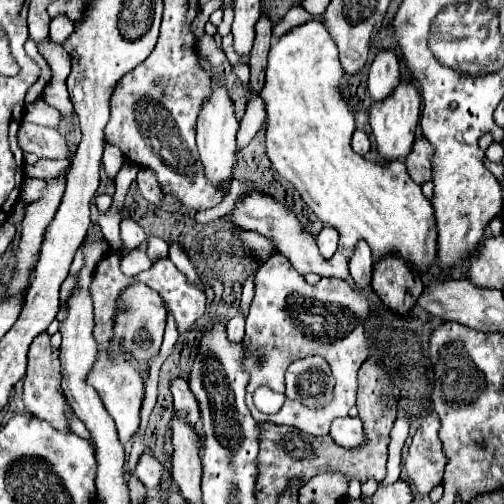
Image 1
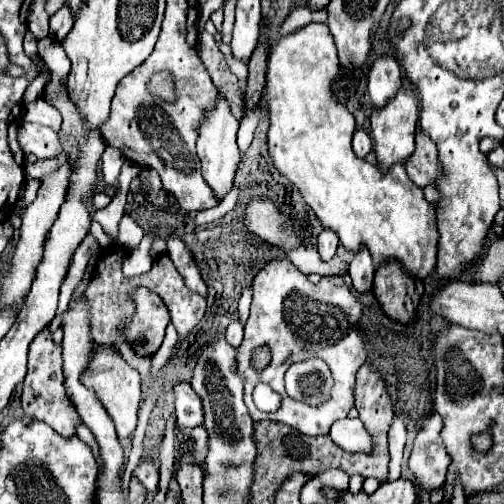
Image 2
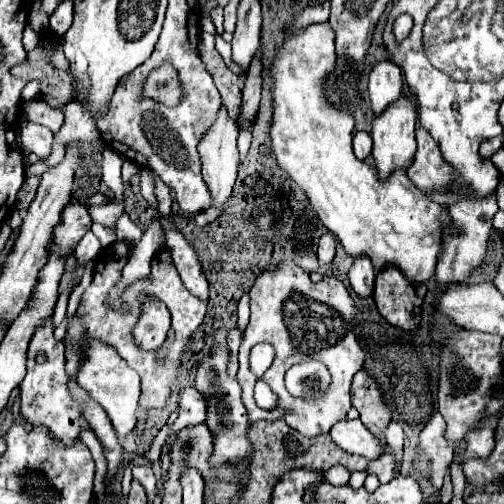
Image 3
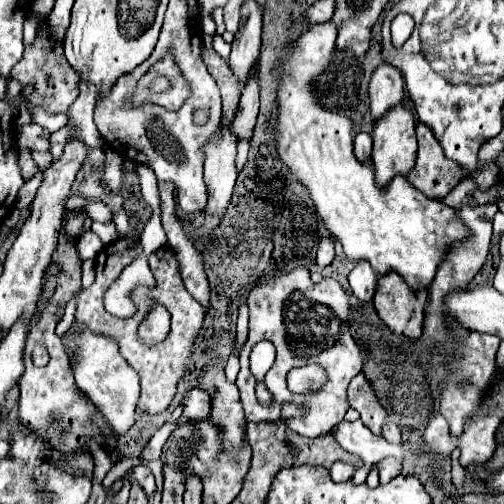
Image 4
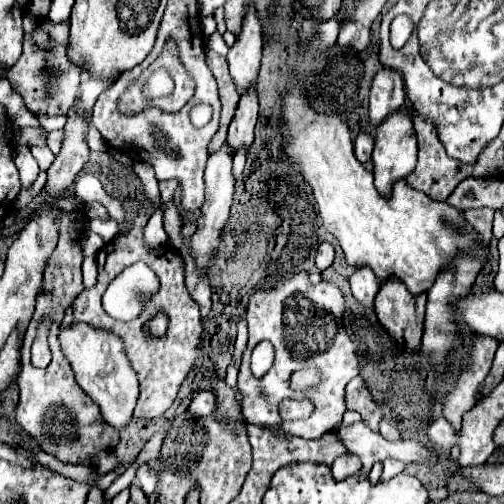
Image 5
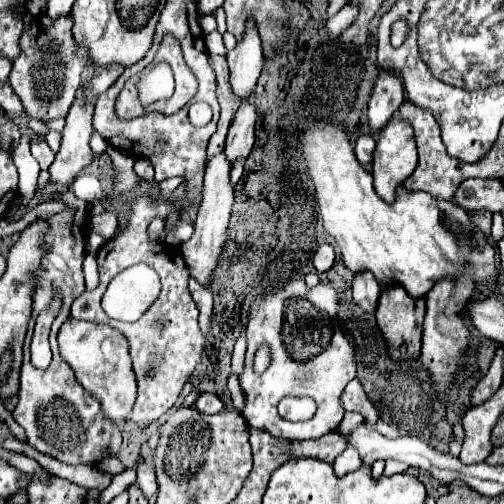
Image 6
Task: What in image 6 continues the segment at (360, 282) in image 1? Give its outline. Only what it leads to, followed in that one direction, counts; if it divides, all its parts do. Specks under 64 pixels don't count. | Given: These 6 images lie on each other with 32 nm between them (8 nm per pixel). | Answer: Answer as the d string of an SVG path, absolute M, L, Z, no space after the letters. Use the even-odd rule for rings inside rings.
M364 270L364 272L354 274L354 278L352 278L352 296L354 296L354 302L360 308L364 308L366 312L376 310L376 300L380 296L380 290L382 290L382 286L372 276L372 272Z

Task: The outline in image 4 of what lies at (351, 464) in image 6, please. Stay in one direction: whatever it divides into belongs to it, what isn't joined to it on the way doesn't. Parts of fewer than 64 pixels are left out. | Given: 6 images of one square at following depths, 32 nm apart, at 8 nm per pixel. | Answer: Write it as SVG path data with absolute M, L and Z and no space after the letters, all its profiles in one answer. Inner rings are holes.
M336 462L332 468L330 468L330 478L332 482L340 484L340 482L348 482L352 478L356 468L352 468L350 464L344 464L344 462Z

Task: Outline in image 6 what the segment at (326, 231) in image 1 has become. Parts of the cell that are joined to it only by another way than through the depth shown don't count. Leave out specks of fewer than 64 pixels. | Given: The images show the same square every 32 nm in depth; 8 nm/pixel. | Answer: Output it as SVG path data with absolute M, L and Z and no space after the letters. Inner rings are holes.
M320 244L314 254L314 266L318 272L330 270L334 264L334 248L330 244Z

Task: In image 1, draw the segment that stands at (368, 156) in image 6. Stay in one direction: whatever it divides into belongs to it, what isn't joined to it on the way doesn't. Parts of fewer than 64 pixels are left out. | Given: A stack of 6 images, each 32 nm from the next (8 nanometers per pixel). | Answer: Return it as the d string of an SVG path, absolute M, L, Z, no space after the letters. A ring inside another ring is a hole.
M356 130L354 132L354 136L352 136L352 148L360 156L364 156L370 150L370 140L368 140L366 132L362 132L362 130Z

